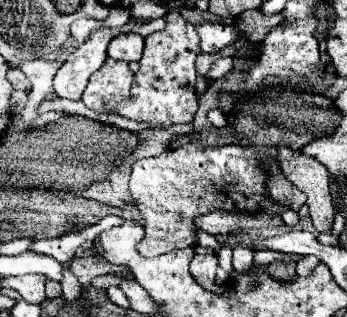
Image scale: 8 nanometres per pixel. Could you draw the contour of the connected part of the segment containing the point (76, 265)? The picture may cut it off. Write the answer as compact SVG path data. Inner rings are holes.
M92 255L92 257L86 257L86 259L78 259L74 257L72 263L70 263L72 271L76 273L78 281L88 287L90 281L96 277L96 275L102 275L102 273L126 273L124 267L116 267L116 265L110 265L106 259L102 259L100 255Z

